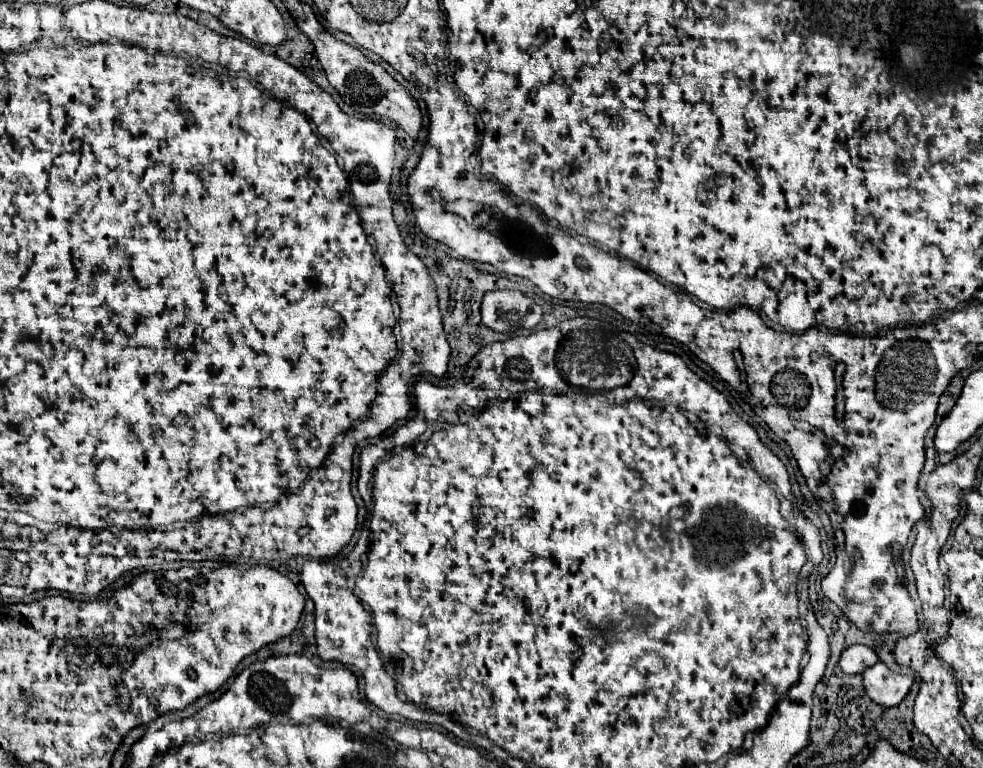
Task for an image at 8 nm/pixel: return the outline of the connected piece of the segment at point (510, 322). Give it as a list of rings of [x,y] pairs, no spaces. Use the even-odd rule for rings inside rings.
[[[492,290],[492,292],[488,292],[482,300],[480,312],[482,312],[482,322],[488,328],[492,328],[496,332],[504,332],[504,334],[516,332],[518,328],[530,330],[542,320],[542,308],[532,298],[528,298],[516,290]]]

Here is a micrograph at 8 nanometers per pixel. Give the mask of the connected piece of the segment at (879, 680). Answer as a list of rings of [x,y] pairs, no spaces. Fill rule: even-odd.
[[[878,662],[862,674],[864,678],[864,690],[866,694],[880,706],[890,708],[904,700],[904,696],[910,692],[910,686],[914,684],[914,676],[906,674],[894,674],[886,664]]]

